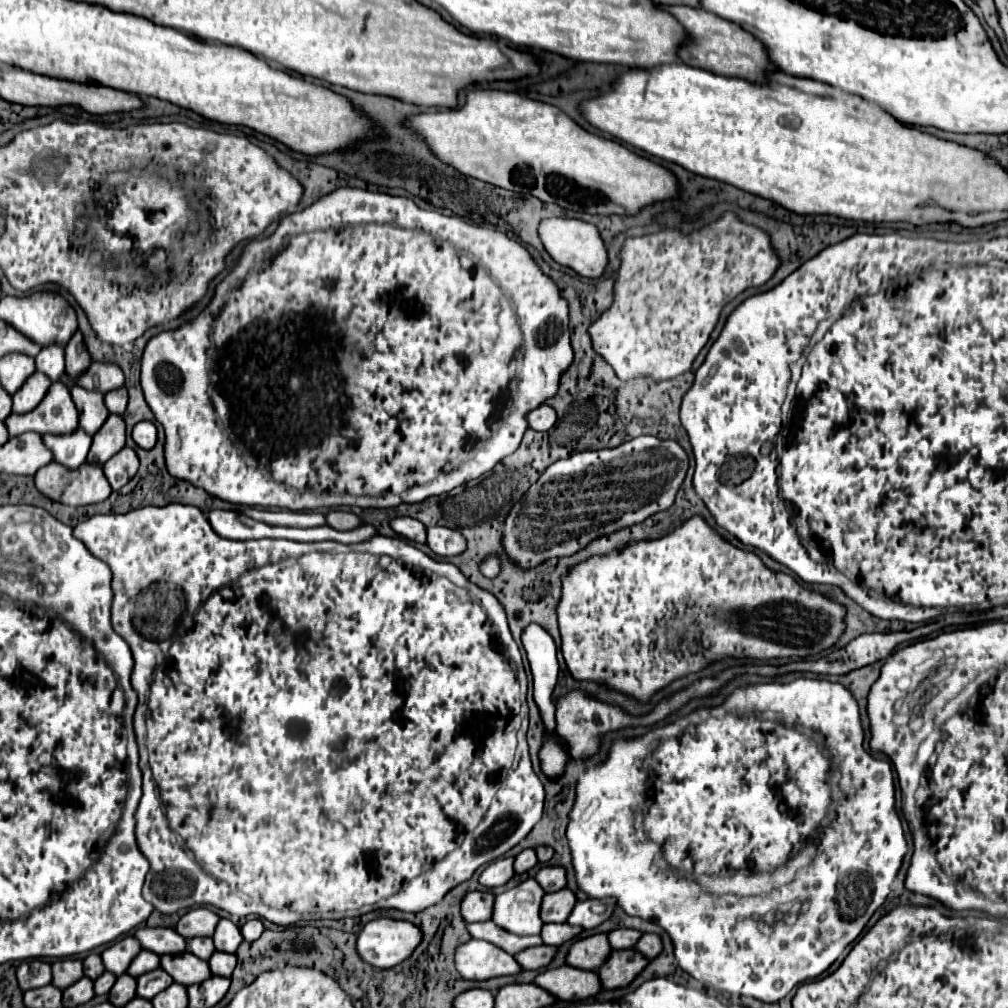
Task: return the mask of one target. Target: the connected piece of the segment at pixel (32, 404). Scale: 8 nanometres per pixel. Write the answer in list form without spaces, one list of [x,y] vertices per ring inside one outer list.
[[[34,374],[32,378],[28,378],[24,382],[24,386],[12,396],[14,398],[14,406],[12,406],[12,412],[14,414],[26,414],[30,410],[34,410],[42,398],[46,396],[48,392],[48,386],[50,386],[50,378],[46,378],[44,374]]]

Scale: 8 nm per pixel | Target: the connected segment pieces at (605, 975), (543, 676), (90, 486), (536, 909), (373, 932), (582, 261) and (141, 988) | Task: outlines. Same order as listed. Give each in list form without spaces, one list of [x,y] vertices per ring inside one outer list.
[[[612,950],[606,962],[596,970],[604,990],[628,986],[648,964],[648,960],[636,950]]]
[[[530,624],[522,632],[522,644],[524,644],[530,670],[532,670],[532,678],[534,678],[534,702],[540,708],[546,730],[554,732],[552,692],[558,680],[556,644],[550,638],[550,634],[538,624]]]
[[[50,462],[36,472],[34,484],[46,498],[66,506],[98,504],[104,502],[112,492],[102,468],[86,464],[72,472],[56,462]]]
[[[530,878],[522,884],[502,892],[494,900],[494,914],[492,920],[512,932],[512,934],[540,934],[542,920],[540,920],[540,902],[544,890],[540,884]]]
[[[376,918],[358,934],[356,952],[370,966],[392,968],[406,960],[420,940],[422,932],[418,926],[404,920]]]
[[[544,218],[538,228],[538,236],[546,248],[546,252],[554,258],[554,262],[572,268],[580,276],[586,278],[600,278],[606,264],[608,264],[608,254],[606,246],[598,234],[598,228],[594,224],[582,222],[582,220],[572,220],[572,218]]]
[[[156,968],[148,974],[142,974],[140,978],[136,978],[138,982],[138,988],[136,988],[136,994],[140,998],[146,998],[146,1000],[152,1000],[158,992],[166,990],[170,984],[172,984],[172,978],[162,970],[162,968]]]

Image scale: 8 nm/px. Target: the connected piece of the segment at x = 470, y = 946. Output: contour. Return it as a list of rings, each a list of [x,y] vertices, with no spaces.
[[[468,940],[456,948],[456,970],[464,980],[488,980],[494,976],[518,974],[522,968],[514,956],[506,954],[502,948],[496,948],[484,940]]]

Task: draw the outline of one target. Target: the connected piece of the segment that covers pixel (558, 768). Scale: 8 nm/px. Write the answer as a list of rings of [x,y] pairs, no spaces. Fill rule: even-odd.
[[[552,738],[544,742],[544,748],[540,750],[540,762],[542,762],[542,770],[546,776],[556,778],[558,774],[562,774],[562,766],[566,764],[566,758],[562,758],[562,750]]]

